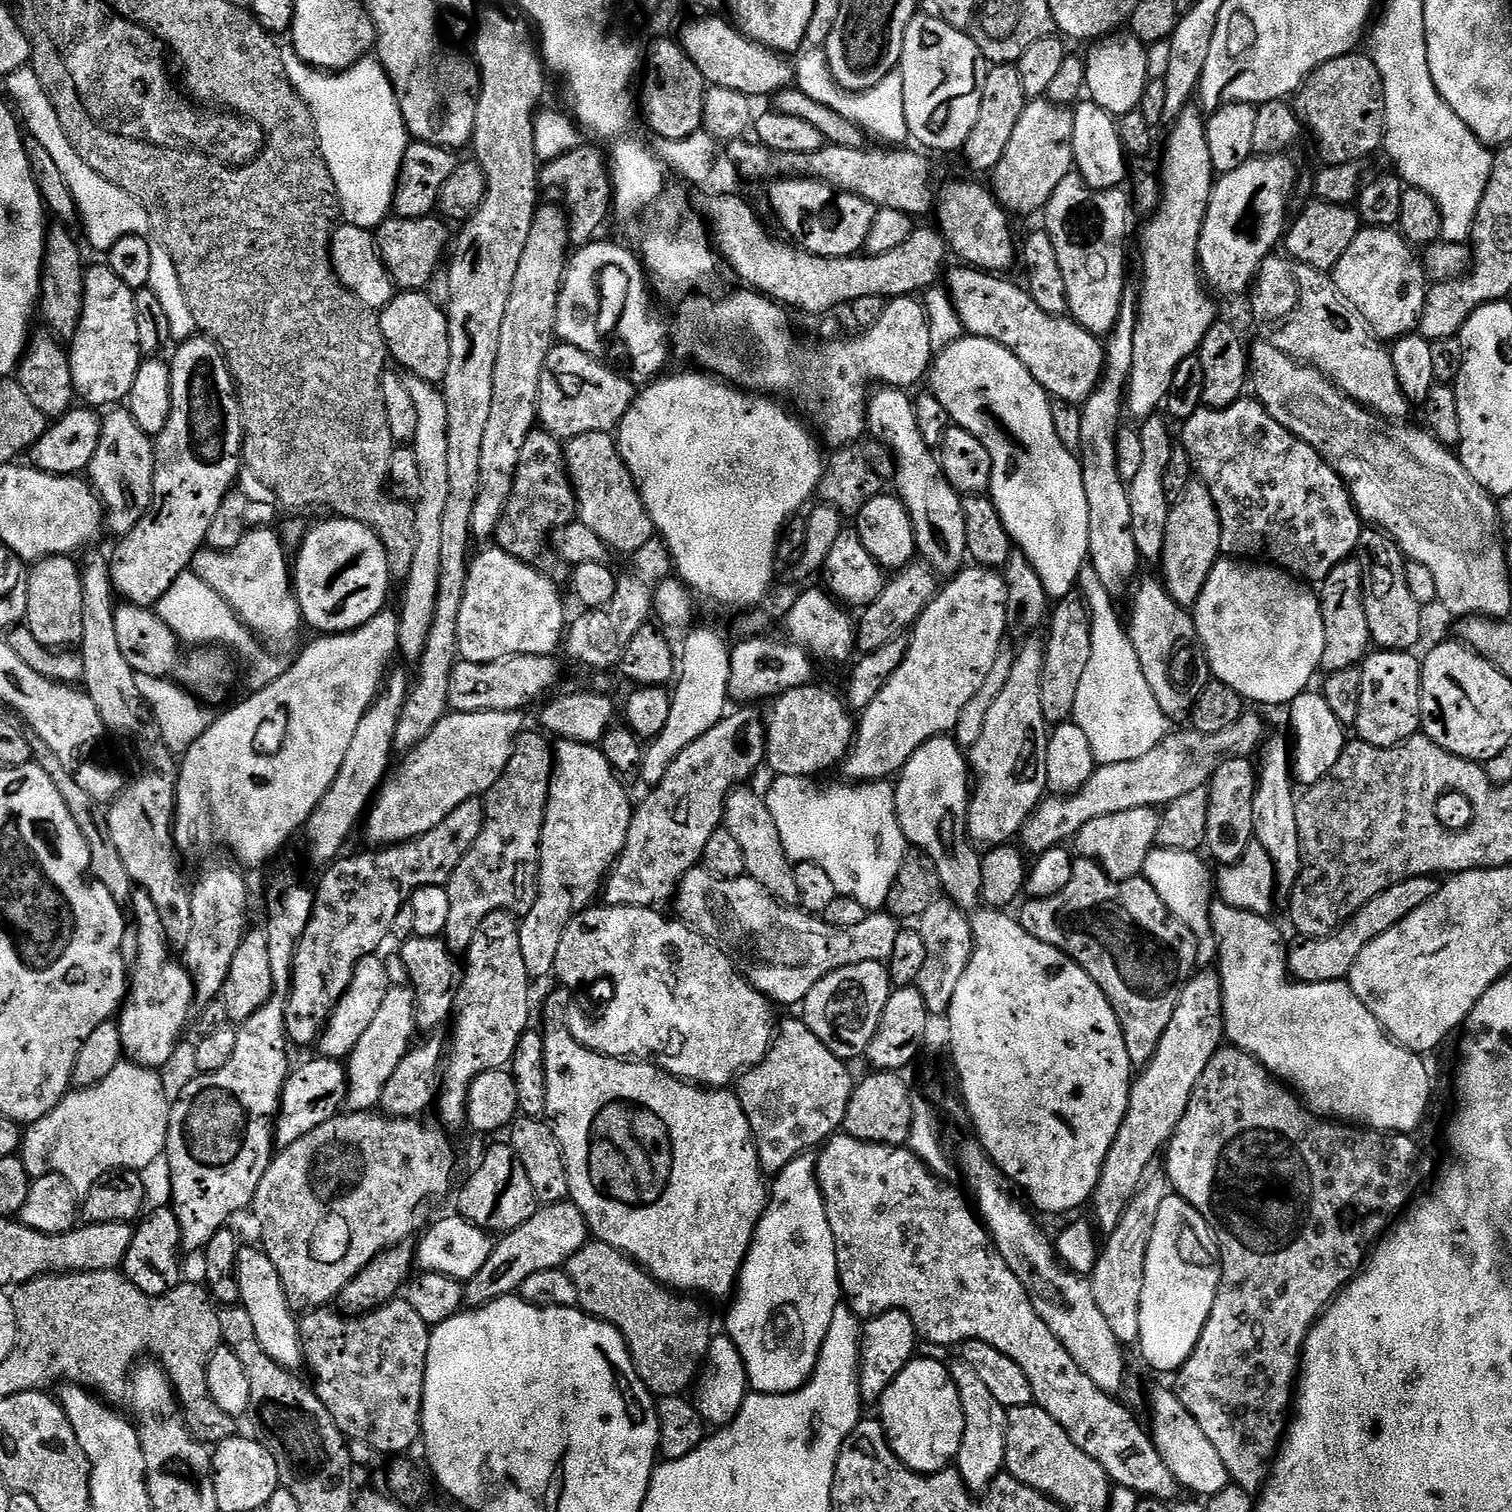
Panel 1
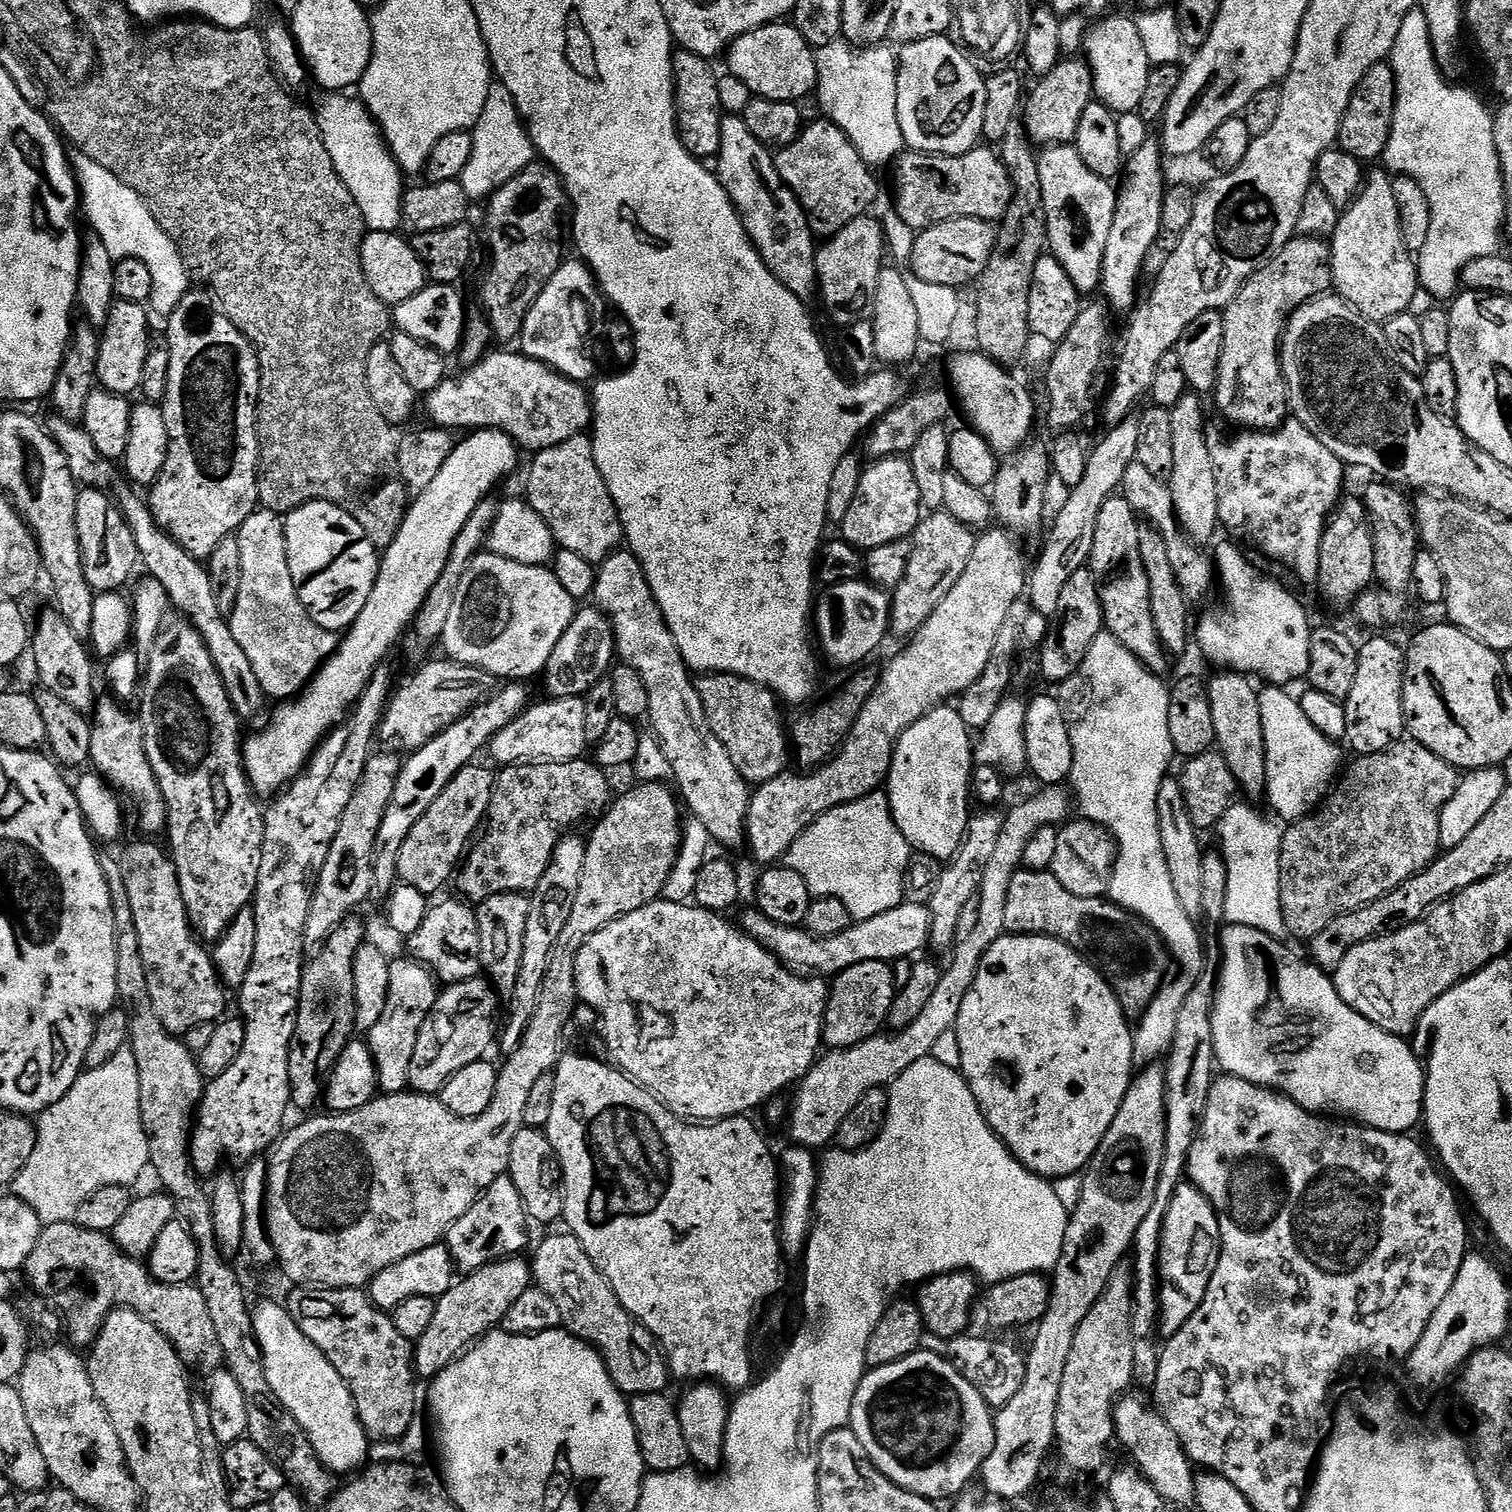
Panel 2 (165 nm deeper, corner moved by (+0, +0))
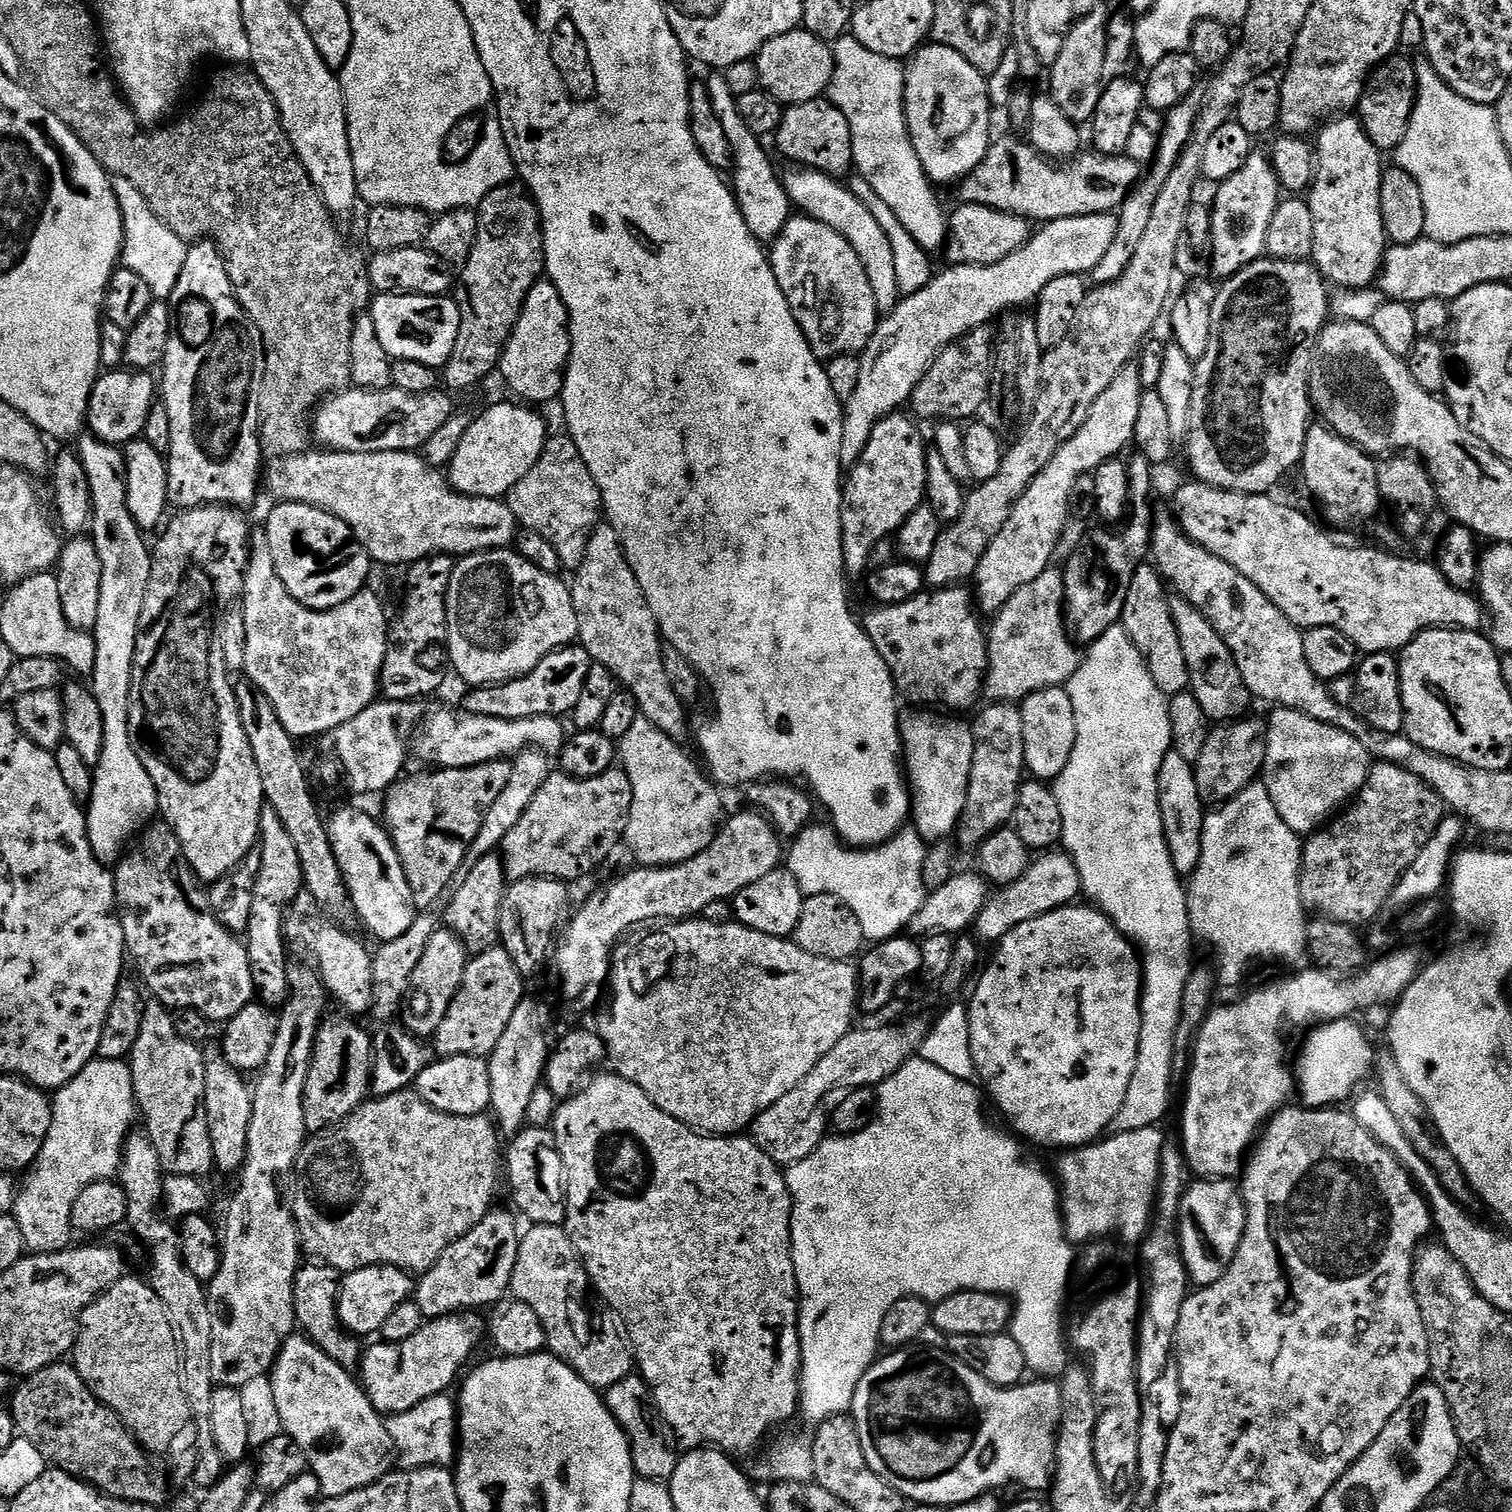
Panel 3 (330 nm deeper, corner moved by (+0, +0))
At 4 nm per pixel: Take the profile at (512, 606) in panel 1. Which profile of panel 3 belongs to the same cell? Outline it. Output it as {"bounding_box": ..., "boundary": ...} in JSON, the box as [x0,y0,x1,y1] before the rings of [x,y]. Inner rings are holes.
{"bounding_box":[446,548,580,685],"boundary":[[[493,548],[490,552],[471,552],[469,556],[461,556],[453,563],[450,586],[446,594],[446,614],[448,615],[448,650],[446,656],[451,667],[453,664],[457,674],[468,683],[466,685],[496,685],[528,675],[549,654],[571,645],[579,637],[580,631],[578,630],[578,618],[574,614],[572,589],[565,581],[563,584],[559,580],[560,578],[559,575],[538,570],[538,566],[534,566],[526,558],[522,558],[519,552],[508,548]]]}

